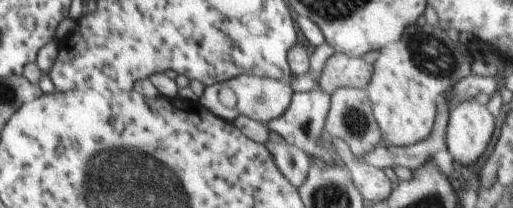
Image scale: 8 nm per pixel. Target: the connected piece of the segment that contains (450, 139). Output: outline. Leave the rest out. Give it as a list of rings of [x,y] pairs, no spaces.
[[[474,98],[450,109],[445,139],[446,149],[451,153],[455,166],[473,165],[485,153],[497,126],[494,122],[494,116],[487,110],[486,104],[487,98]]]

